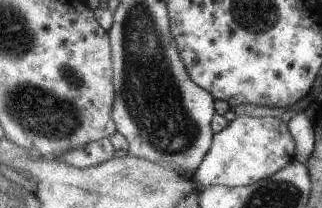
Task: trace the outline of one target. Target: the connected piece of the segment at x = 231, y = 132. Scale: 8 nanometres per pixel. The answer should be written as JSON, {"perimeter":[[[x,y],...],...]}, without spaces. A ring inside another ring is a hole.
{"perimeter":[[[237,116],[223,131],[215,133],[211,149],[193,179],[202,186],[200,190],[213,185],[251,185],[286,168],[296,159],[296,151],[295,137],[281,118]]]}

